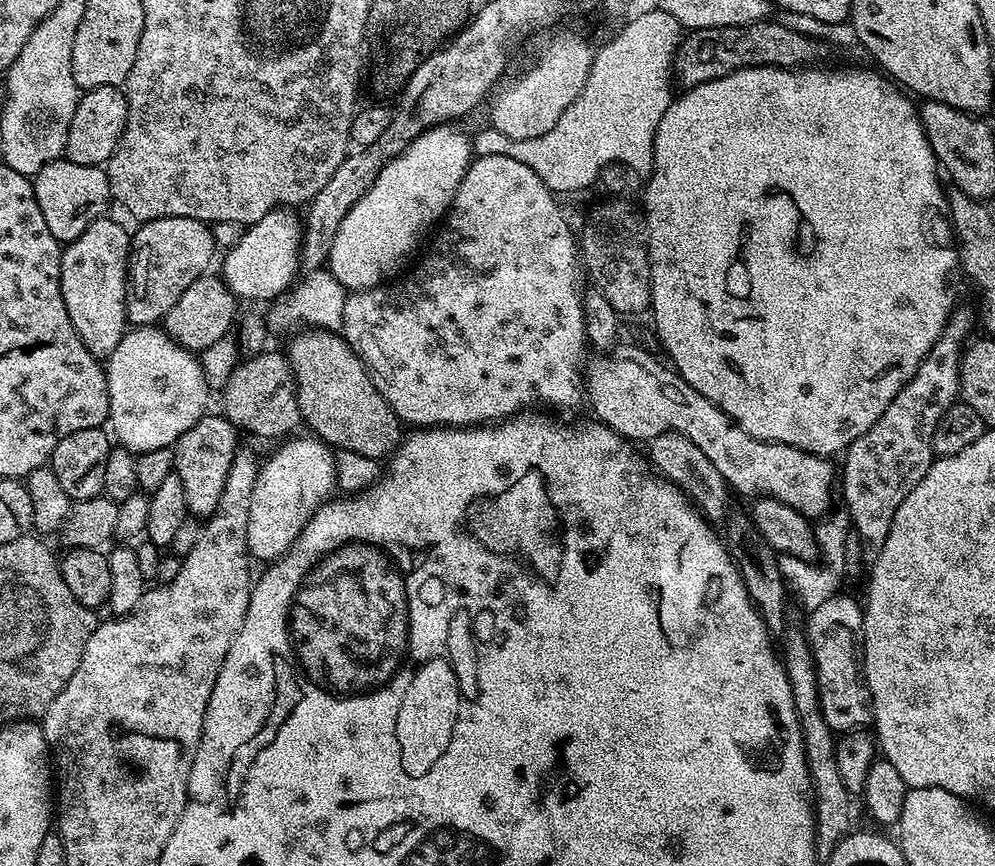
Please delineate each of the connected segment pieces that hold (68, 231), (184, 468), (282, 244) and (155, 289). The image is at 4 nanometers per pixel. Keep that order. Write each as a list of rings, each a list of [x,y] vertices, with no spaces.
[[[66,158],[42,166],[32,180],[32,189],[34,198],[38,198],[38,210],[42,210],[46,226],[50,226],[50,234],[54,234],[54,238],[61,242],[78,239],[95,220],[107,213],[104,211],[108,203],[111,205],[114,200],[107,171],[101,165],[82,166]]]
[[[206,414],[186,434],[177,438],[171,460],[182,486],[186,490],[186,506],[189,516],[207,518],[214,514],[218,498],[222,498],[222,486],[226,486],[226,474],[230,474],[230,462],[234,462],[238,445],[237,429],[233,428],[228,417],[223,414]]]
[[[281,206],[276,209],[275,212],[268,212],[266,218],[262,218],[258,221],[257,224],[247,225],[246,231],[241,235],[239,242],[234,245],[233,248],[227,249],[226,255],[228,256],[224,260],[224,272],[222,271],[222,279],[228,283],[228,288],[232,293],[239,298],[241,301],[244,300],[264,300],[264,302],[271,302],[275,299],[276,296],[282,295],[284,292],[287,292],[288,289],[292,288],[294,281],[297,279],[298,273],[296,274],[296,268],[301,267],[300,262],[300,242],[302,239],[302,220],[298,215],[295,216],[295,211],[289,210],[287,207]]]
[[[158,218],[157,220],[146,220],[139,225],[140,229],[134,232],[130,240],[130,291],[128,293],[128,324],[139,326],[141,324],[159,325],[164,317],[170,314],[170,310],[174,310],[174,302],[178,302],[178,298],[182,298],[182,290],[186,290],[186,286],[190,286],[190,282],[194,282],[198,277],[205,275],[209,271],[208,268],[212,264],[212,255],[218,252],[216,247],[216,239],[212,237],[211,227],[205,221],[195,220],[194,218]]]

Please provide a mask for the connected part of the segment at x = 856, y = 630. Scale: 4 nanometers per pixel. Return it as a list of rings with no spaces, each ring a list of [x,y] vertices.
[[[834,594],[806,617],[808,645],[816,663],[820,713],[826,726],[836,734],[867,729],[873,723],[872,695],[864,681],[862,667],[864,610],[861,601]]]

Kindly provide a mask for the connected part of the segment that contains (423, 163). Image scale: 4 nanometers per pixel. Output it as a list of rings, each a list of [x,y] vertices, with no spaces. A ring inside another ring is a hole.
[[[451,123],[437,124],[421,131],[401,156],[394,157],[381,170],[374,186],[370,186],[365,196],[352,207],[350,214],[342,218],[342,226],[338,226],[338,234],[334,234],[334,242],[330,246],[330,254],[326,261],[328,271],[341,286],[352,292],[377,288],[379,284],[391,281],[401,271],[399,268],[412,255],[413,257],[417,255],[416,247],[419,246],[420,239],[428,231],[431,233],[437,221],[451,208],[458,186],[473,159],[474,153],[469,137],[467,135],[464,137]]]

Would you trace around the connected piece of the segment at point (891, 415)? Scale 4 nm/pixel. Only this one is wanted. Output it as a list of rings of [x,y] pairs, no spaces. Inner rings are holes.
[[[953,307],[938,342],[934,342],[916,373],[902,390],[898,390],[890,406],[882,410],[882,418],[878,418],[878,422],[874,422],[874,426],[870,426],[870,430],[866,430],[866,434],[843,453],[842,480],[844,476],[847,515],[869,553],[882,550],[898,506],[906,502],[906,494],[910,494],[910,490],[922,482],[926,470],[930,470],[934,459],[932,433],[946,410],[961,399],[960,357],[973,335],[972,327],[977,327],[977,324],[973,309],[971,312],[968,308]]]

